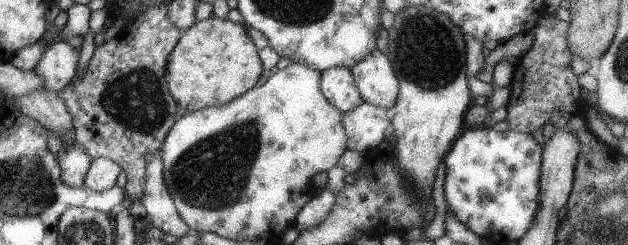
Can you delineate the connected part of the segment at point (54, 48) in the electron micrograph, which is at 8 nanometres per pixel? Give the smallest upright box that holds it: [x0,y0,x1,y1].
[34,40,77,92]

